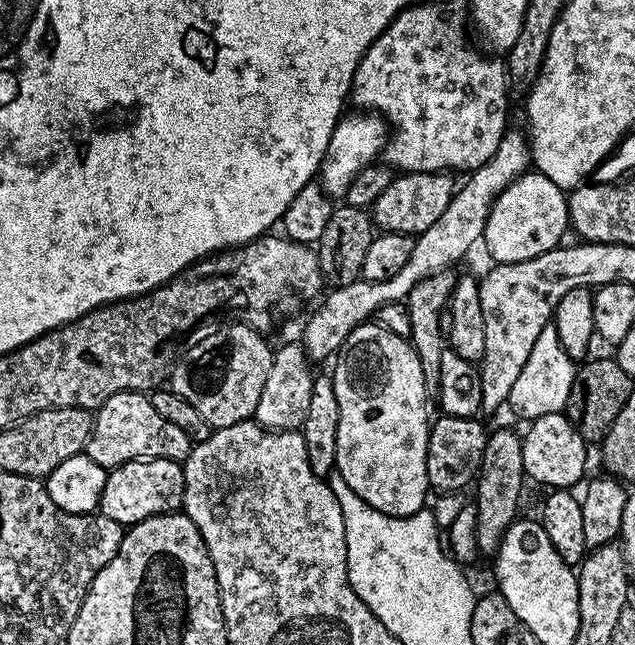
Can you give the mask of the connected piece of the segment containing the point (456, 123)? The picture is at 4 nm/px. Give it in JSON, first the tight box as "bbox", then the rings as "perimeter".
{"bbox":[350,3,509,172],"perimeter":[[[409,3],[395,18],[388,24],[388,29],[366,50],[366,54],[360,59],[356,72],[352,76],[350,89],[351,103],[356,103],[360,110],[371,110],[379,114],[386,121],[390,131],[386,136],[386,143],[382,148],[382,160],[389,168],[405,172],[448,172],[452,168],[468,168],[475,170],[483,168],[484,163],[496,153],[498,146],[504,141],[509,131],[508,125],[508,80],[506,68],[503,63],[496,60],[487,60],[479,56],[472,48],[464,45],[464,16],[456,8],[444,4],[439,8],[436,4]]]}

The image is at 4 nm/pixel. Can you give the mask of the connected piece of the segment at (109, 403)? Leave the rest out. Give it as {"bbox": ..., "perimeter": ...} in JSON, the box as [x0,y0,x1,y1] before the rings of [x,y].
{"bbox":[90,392,185,466],"perimeter":[[[119,392],[100,405],[94,416],[94,427],[90,441],[91,455],[105,466],[127,464],[129,460],[142,460],[157,448],[157,453],[171,454],[180,458],[185,455],[183,436],[185,429],[168,423],[154,410],[147,395],[138,392]]]}

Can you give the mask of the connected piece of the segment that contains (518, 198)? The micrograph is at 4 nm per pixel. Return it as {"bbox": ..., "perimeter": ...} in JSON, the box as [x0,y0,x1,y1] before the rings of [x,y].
{"bbox":[500,170,570,261],"perimeter":[[[535,170],[525,171],[504,189],[500,196],[501,206],[512,213],[513,230],[524,232],[509,240],[506,254],[509,261],[525,260],[550,251],[559,245],[564,232],[569,231],[570,206],[565,191]]]}

